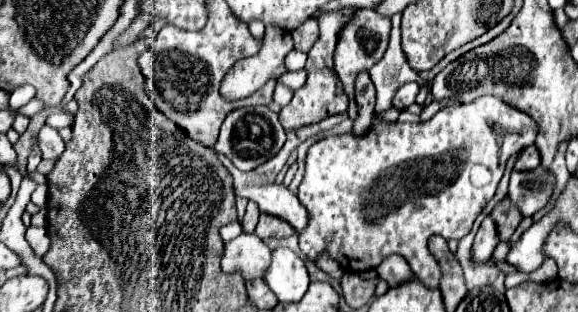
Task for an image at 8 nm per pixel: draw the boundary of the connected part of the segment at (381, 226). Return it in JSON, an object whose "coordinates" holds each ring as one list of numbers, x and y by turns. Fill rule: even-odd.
{"coordinates":[[482,96,472,104,446,106,434,118,410,124,406,138,402,138,398,126,406,126,406,122,378,122,378,130,372,132,372,142,366,142,366,134,356,136,348,132,322,138,310,146,304,180,298,190,298,200,310,214,306,230,298,236,300,250,308,260,316,260,326,250,344,270,354,272,376,268,386,256,398,254,406,258,420,282,436,288,440,282,440,266,428,250,428,240,436,234,460,240,470,232,476,216,492,200,510,156,534,144,538,124,496,96],[430,164,444,166,442,190,432,182,434,170,430,170],[416,168,418,172,422,170,422,198,410,202,404,196,412,192,398,188,398,182,406,182],[380,180,384,180,382,192,376,188],[374,192,380,196,378,208,384,208,386,214,378,220,368,220,366,200]]}

